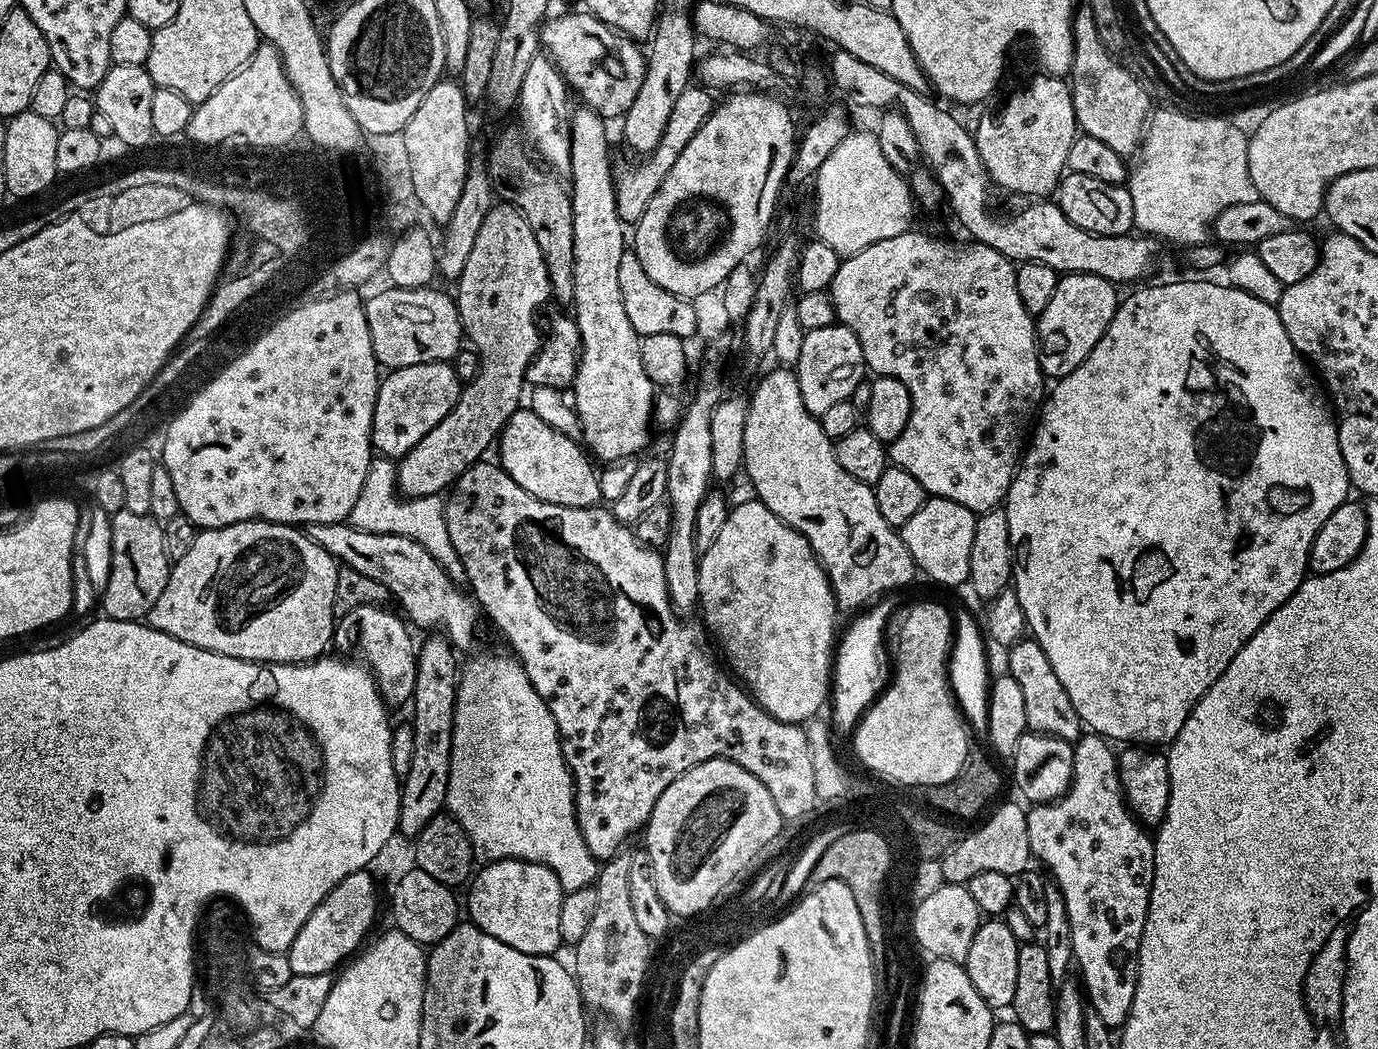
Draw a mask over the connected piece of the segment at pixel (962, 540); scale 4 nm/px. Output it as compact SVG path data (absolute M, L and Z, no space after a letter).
M941 496L925 499L922 510L910 518L898 531L904 537L906 550L910 550L912 560L921 573L925 572L936 584L964 584L970 570L970 546L974 546L974 526L977 513L966 506L958 506L958 502L950 502Z

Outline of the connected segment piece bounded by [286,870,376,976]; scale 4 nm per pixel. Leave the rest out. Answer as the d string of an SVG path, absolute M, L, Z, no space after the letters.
M365 870L342 878L306 918L286 953L294 976L332 972L335 964L343 965L365 943L364 935L371 930L376 916L376 880L370 873Z

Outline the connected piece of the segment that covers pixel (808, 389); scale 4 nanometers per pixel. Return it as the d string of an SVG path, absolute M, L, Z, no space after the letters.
M842 323L822 326L822 330L805 332L802 342L802 354L794 366L798 386L802 390L802 402L806 402L806 410L820 417L826 409L837 402L851 400L854 386L866 379L866 365L862 346L853 332Z

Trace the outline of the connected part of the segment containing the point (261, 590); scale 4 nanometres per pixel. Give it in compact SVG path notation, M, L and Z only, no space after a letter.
M243 520L234 522L230 526L221 528L205 528L197 531L190 550L180 560L171 565L166 582L166 590L158 594L158 602L148 611L146 620L151 627L160 632L170 634L190 646L198 646L202 650L217 652L230 658L239 660L255 660L258 664L306 664L310 660L319 660L334 640L334 613L336 599L334 598L334 582L338 571L338 561L318 542L314 542L308 536L307 531L290 524L275 524L269 520Z

